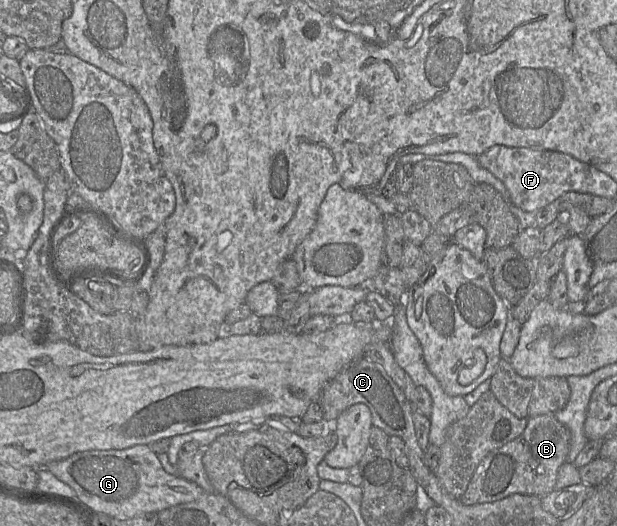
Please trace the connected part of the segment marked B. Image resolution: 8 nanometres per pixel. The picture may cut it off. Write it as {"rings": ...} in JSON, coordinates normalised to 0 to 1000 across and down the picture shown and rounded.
{"rings":[[[898,787],[856,793],[841,831],[783,871],[746,952],[763,962],[809,952],[831,939],[882,945],[900,932],[904,895],[919,875],[924,835],[922,816]]]}

